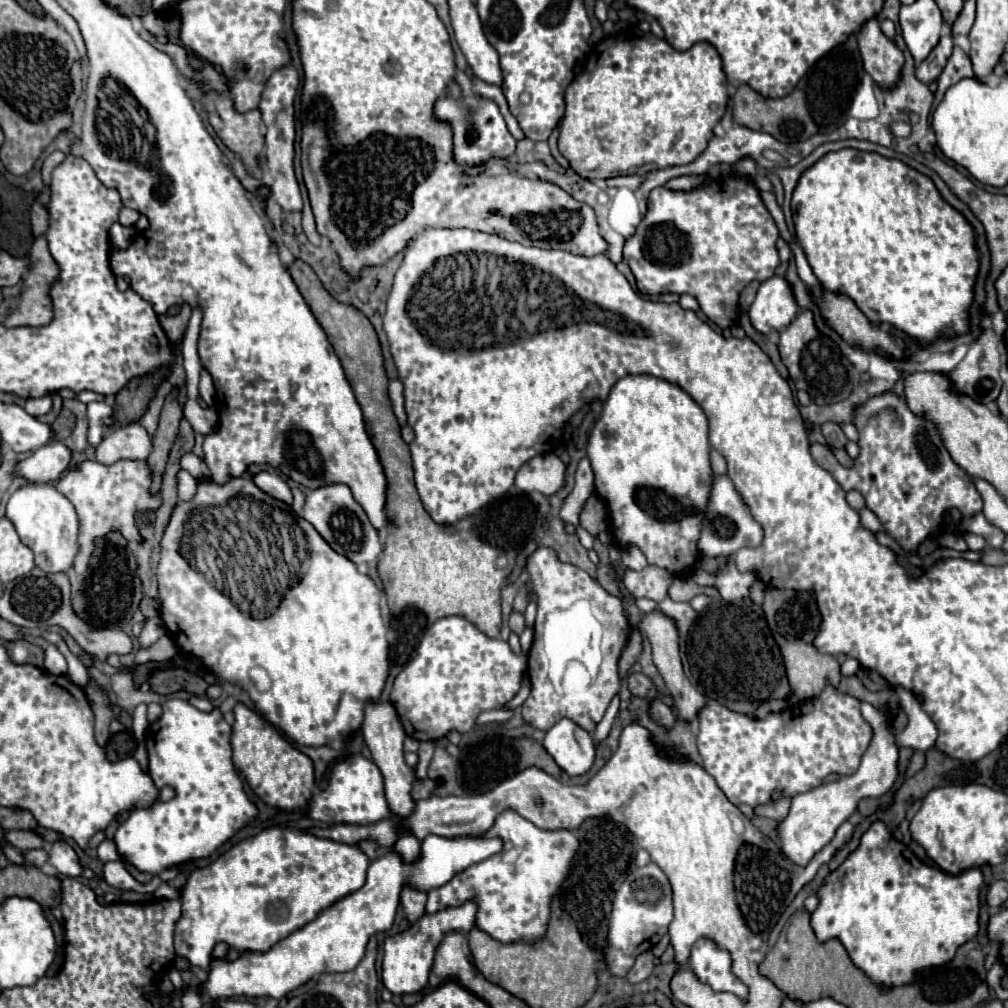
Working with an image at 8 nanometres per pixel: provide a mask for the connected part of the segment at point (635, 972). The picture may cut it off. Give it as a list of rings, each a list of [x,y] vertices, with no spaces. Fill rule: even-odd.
[[[645,952],[645,954],[639,954],[633,968],[627,972],[627,982],[629,984],[635,984],[635,982],[643,982],[653,970],[653,954],[651,952]]]

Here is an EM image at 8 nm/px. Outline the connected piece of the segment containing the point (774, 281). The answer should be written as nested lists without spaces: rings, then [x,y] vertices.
[[[771,276],[761,282],[749,306],[749,318],[759,332],[769,334],[773,328],[783,330],[797,316],[797,308],[789,282],[783,276]]]

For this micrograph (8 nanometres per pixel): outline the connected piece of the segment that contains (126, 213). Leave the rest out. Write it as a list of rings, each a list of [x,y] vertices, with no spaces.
[[[123,208],[123,210],[119,212],[119,224],[123,224],[123,226],[135,226],[137,220],[139,220],[139,212],[137,212],[137,210]]]

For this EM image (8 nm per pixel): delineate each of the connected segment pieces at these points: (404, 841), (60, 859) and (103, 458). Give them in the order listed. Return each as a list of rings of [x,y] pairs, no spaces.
[[[401,834],[401,842],[397,842],[395,850],[407,860],[413,862],[419,858],[419,840],[417,838],[409,838],[409,834]]]
[[[57,840],[51,844],[51,848],[47,852],[47,864],[51,864],[59,874],[71,876],[71,878],[77,878],[83,872],[75,850],[63,840]]]
[[[129,424],[113,430],[95,450],[97,462],[115,464],[119,460],[145,460],[151,450],[151,438],[141,424]]]

